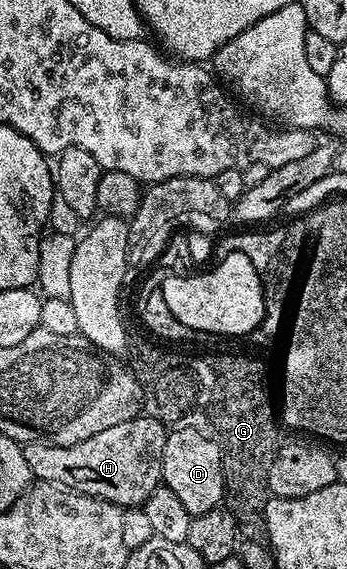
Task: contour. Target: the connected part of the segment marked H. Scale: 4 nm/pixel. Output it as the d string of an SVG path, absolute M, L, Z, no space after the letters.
M140 415L117 427L72 445L23 445L32 478L55 481L90 497L100 497L120 507L139 507L163 479L163 452L169 429L154 415Z

